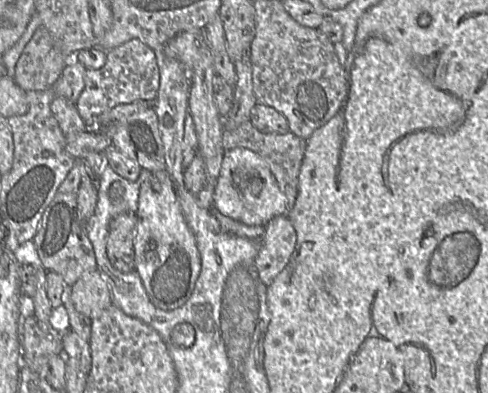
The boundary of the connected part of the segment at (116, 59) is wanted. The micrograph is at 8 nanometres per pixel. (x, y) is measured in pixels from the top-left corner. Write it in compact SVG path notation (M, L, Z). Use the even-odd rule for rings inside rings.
M132 39L106 51L106 63L100 69L86 69L85 86L74 103L82 119L99 116L122 104L154 101L160 84L160 72L155 51L138 39Z

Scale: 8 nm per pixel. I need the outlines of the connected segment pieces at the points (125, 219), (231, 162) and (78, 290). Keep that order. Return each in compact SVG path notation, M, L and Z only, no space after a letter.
M121 213L109 224L107 257L114 268L124 273L134 269L133 240L137 221L135 213Z
M233 148L226 150L224 154L220 174L214 187L213 207L222 215L245 225L266 226L274 217L286 214L291 203L281 191L266 160L249 149Z
M97 270L84 272L69 288L76 310L90 319L113 304L110 288Z

